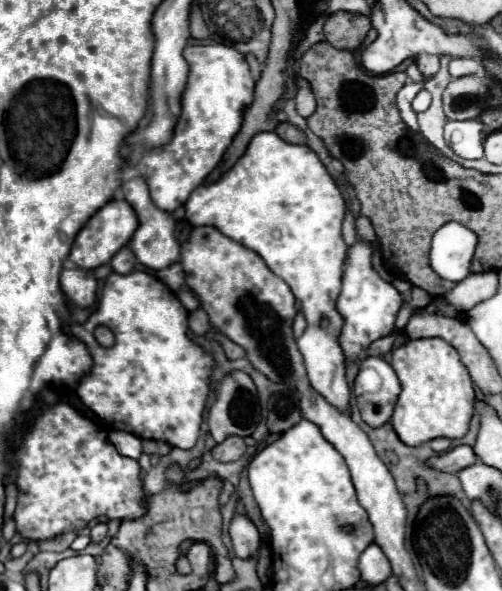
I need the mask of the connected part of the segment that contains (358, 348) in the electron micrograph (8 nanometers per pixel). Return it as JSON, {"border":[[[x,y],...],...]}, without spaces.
{"border":[[[358,239],[348,249],[346,263],[344,263],[344,285],[342,285],[342,293],[336,301],[336,311],[344,319],[338,341],[340,341],[342,353],[346,357],[346,363],[358,361],[364,355],[364,351],[370,347],[370,343],[374,343],[376,339],[380,339],[384,335],[390,335],[394,331],[394,321],[396,321],[398,309],[402,307],[402,293],[398,293],[392,283],[384,281],[374,271],[372,253],[374,253],[374,245],[370,241]]]}

